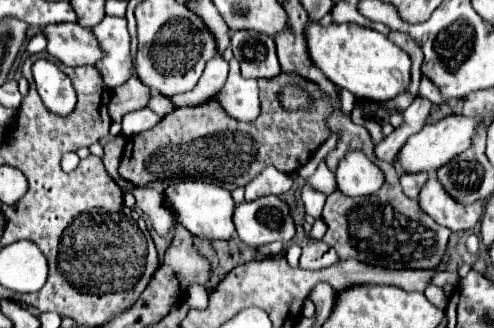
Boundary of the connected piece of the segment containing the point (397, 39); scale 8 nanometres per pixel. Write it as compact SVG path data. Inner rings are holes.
M390 32L388 40L394 42L398 48L402 48L410 56L410 60L412 60L412 80L410 80L408 92L412 96L416 96L418 94L418 84L420 84L420 64L422 64L420 46L408 34L400 34L400 32Z

